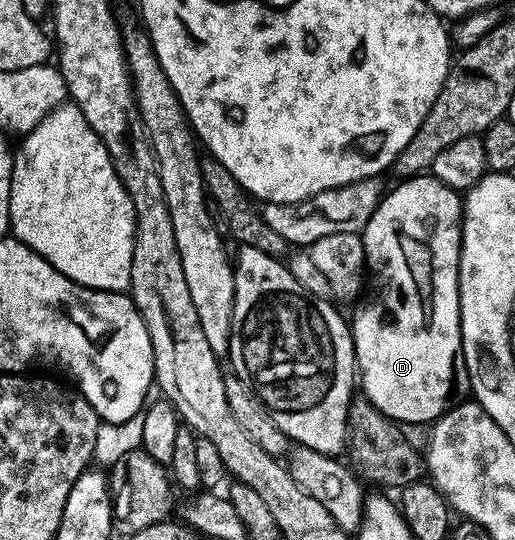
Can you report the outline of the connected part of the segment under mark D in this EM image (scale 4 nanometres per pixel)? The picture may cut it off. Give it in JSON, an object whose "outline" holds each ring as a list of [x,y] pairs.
{"outline":[[[408,176],[403,179],[401,186],[396,186],[392,191],[385,193],[364,225],[362,237],[364,239],[364,256],[367,269],[370,271],[370,286],[373,286],[372,299],[356,314],[356,319],[351,319],[350,329],[352,342],[356,345],[356,365],[358,378],[362,383],[363,393],[372,402],[376,409],[384,415],[401,424],[408,422],[435,423],[436,419],[443,416],[453,406],[465,401],[470,394],[469,363],[464,360],[464,347],[460,340],[460,239],[462,237],[462,198],[457,191],[437,178],[431,176]]]}

